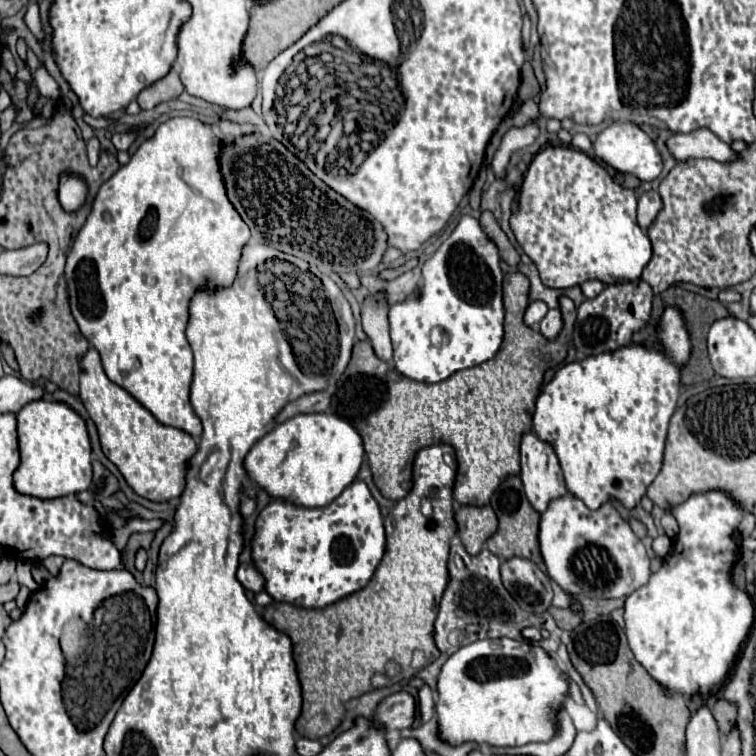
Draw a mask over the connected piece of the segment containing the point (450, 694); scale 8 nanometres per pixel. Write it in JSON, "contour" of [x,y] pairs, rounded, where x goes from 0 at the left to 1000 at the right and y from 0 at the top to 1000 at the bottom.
{"contour":[[[643,845],[614,853],[603,861],[585,882],[579,893],[579,922],[577,922],[577,951],[579,975],[595,985],[611,985],[627,980],[632,985],[653,988],[685,988],[706,980],[722,980],[733,975],[733,943],[741,927],[751,917],[751,901],[735,874],[722,866],[714,856],[685,851],[677,845]]]}

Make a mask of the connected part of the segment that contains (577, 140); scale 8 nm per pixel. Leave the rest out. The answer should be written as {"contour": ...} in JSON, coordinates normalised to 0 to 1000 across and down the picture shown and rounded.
{"contour":[[[762,176],[762,179],[757,181],[757,194],[765,197],[765,200],[772,200],[772,202],[780,202],[780,197],[783,197],[783,187],[778,184],[778,179]]]}

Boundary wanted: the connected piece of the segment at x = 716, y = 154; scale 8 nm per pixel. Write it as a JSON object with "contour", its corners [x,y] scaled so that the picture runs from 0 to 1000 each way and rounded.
{"contour":[[[921,171],[910,179],[889,179],[884,184],[884,197],[897,213],[907,213],[913,208],[929,208],[929,210],[944,210],[952,216],[966,216],[976,210],[976,202],[963,192],[955,189],[942,173],[937,171]]]}

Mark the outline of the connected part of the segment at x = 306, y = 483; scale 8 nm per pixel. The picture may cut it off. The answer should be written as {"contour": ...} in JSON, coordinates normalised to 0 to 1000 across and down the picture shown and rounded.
{"contour":[[[397,546],[349,575],[328,597],[323,618],[357,655],[399,671],[429,671],[471,634],[479,607],[479,578],[463,560],[442,546]]]}

